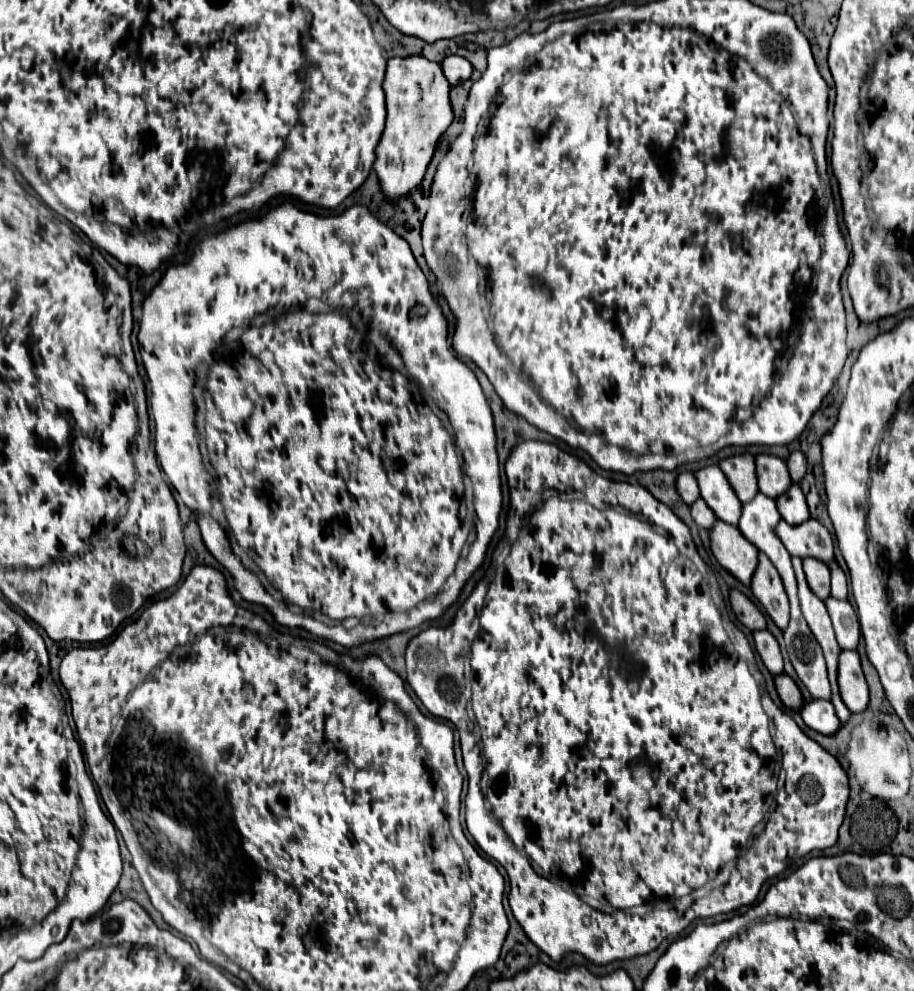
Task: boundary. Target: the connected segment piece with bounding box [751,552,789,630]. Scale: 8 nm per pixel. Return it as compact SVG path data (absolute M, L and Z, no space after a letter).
M759 552L759 564L751 578L751 592L761 602L765 612L777 624L777 628L785 630L789 622L789 602L785 588L781 586L781 578L769 558Z

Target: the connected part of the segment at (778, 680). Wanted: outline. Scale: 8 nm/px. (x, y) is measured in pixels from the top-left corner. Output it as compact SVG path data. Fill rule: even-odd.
M787 674L775 676L775 688L777 688L777 694L779 694L781 702L783 702L787 708L799 710L799 708L803 706L803 696L801 696L797 684L795 684Z

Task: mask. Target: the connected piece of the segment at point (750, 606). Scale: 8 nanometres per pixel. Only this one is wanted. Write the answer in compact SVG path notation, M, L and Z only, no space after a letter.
M729 590L729 604L737 616L737 620L749 628L749 630L763 630L765 628L765 616L759 612L759 608L739 590Z

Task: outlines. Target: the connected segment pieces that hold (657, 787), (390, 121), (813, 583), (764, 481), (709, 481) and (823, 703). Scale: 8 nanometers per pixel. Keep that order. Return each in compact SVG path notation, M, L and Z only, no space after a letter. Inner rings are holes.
M521 442L521 446L515 446L513 454L509 456L509 460L505 464L505 472L507 472L509 482L545 482L545 488L553 488L555 492L575 490L577 500L561 500L559 496L551 496L545 504L537 506L537 510L529 518L529 524L521 532L519 532L519 526L527 518L515 516L512 509L509 511L504 540L508 542L517 540L517 542L513 544L505 566L499 568L493 584L489 586L487 600L485 600L485 606L483 606L481 616L479 616L481 634L473 642L473 648L471 648L473 702L470 700L469 704L465 704L465 696L463 696L465 676L463 676L463 658L461 656L465 656L465 652L469 652L469 626L475 620L477 602L483 600L483 588L477 588L465 600L465 604L457 612L455 622L449 628L429 628L429 630L423 630L417 638L413 638L407 646L405 660L407 660L407 682L411 684L413 692L423 702L423 706L429 710L429 714L449 720L461 734L463 760L465 760L465 770L469 774L469 792L467 792L467 802L465 802L465 806L467 806L467 830L473 836L473 840L477 842L477 846L507 870L509 882L511 882L509 904L511 904L513 916L517 918L517 922L521 924L521 928L525 930L529 940L533 940L535 946L539 946L545 954L549 954L557 962L567 952L579 952L593 964L609 964L613 960L649 954L667 936L681 934L689 926L689 918L684 918L677 910L675 910L675 914L671 914L671 912L666 914L664 902L677 902L679 898L705 886L729 862L733 862L733 858L737 862L733 864L729 878L723 884L719 884L717 888L713 886L703 898L689 904L689 908L693 908L697 912L709 910L711 916L717 916L717 914L735 911L741 906L749 906L755 902L759 888L767 878L781 874L787 866L791 866L797 858L805 856L811 850L825 850L825 848L833 846L837 842L837 830L843 822L845 806L849 800L849 780L847 780L847 774L841 768L841 764L827 750L823 750L815 740L805 736L791 716L789 716L789 746L775 746L771 730L769 730L769 718L765 718L765 712L761 708L761 696L759 696L761 682L749 674L747 665L739 665L739 656L746 659L748 668L749 658L755 658L755 656L753 657L751 646L749 646L747 638L743 636L743 632L728 617L723 616L725 603L719 592L716 577L699 553L696 552L689 528L665 504L657 502L643 486L631 486L625 482L611 482L611 480L595 474L591 468L587 468L587 466L583 468L583 466L585 464L581 460L559 450L555 444L549 444L549 442ZM567 570L577 570L577 576L575 576L577 584L573 584L571 580L567 584ZM470 704L473 704L475 720L481 728L481 740L483 742L479 742L479 744L476 737L473 736L473 722L467 716L467 709L471 709ZM769 757L770 760L771 757L775 757L774 760L781 760L782 770L786 773L785 786L777 794L775 810L771 812L763 832L753 838L751 848L741 856L739 850L741 850L741 846L745 846L745 842L741 842L741 834L751 834L751 830L763 820L763 816L767 814L769 804L771 804L771 794L775 792L775 784L777 784L777 778L773 778L775 762L769 762ZM485 778L487 779L486 785L481 783L482 779ZM581 896L599 898L605 904L613 906L615 910L613 912L601 912L601 910L589 906L587 902L583 902ZM657 902L663 902L663 907L658 907L663 908L663 910L657 910ZM637 906L645 906L645 912L643 914L629 914L629 908L637 908Z
M423 56L389 58L383 92L387 116L385 130L375 148L373 170L379 172L379 182L385 194L397 198L421 184L439 136L453 122L453 110L449 106L449 82L445 82L441 66Z
M813 558L803 560L803 572L809 582L809 588L821 600L829 598L829 568L825 562L813 562Z
M759 454L755 458L755 466L759 492L765 494L767 498L777 498L791 486L789 472L785 470L785 462L781 458Z
M719 466L701 468L695 472L695 480L701 498L713 510L713 514L723 522L737 526L737 518L741 516L741 504L737 502L733 490L729 490L729 482L725 482L725 476L721 476L721 468Z
M811 700L801 708L801 718L805 726L819 734L833 734L839 730L841 722L837 722L833 704L829 700Z

